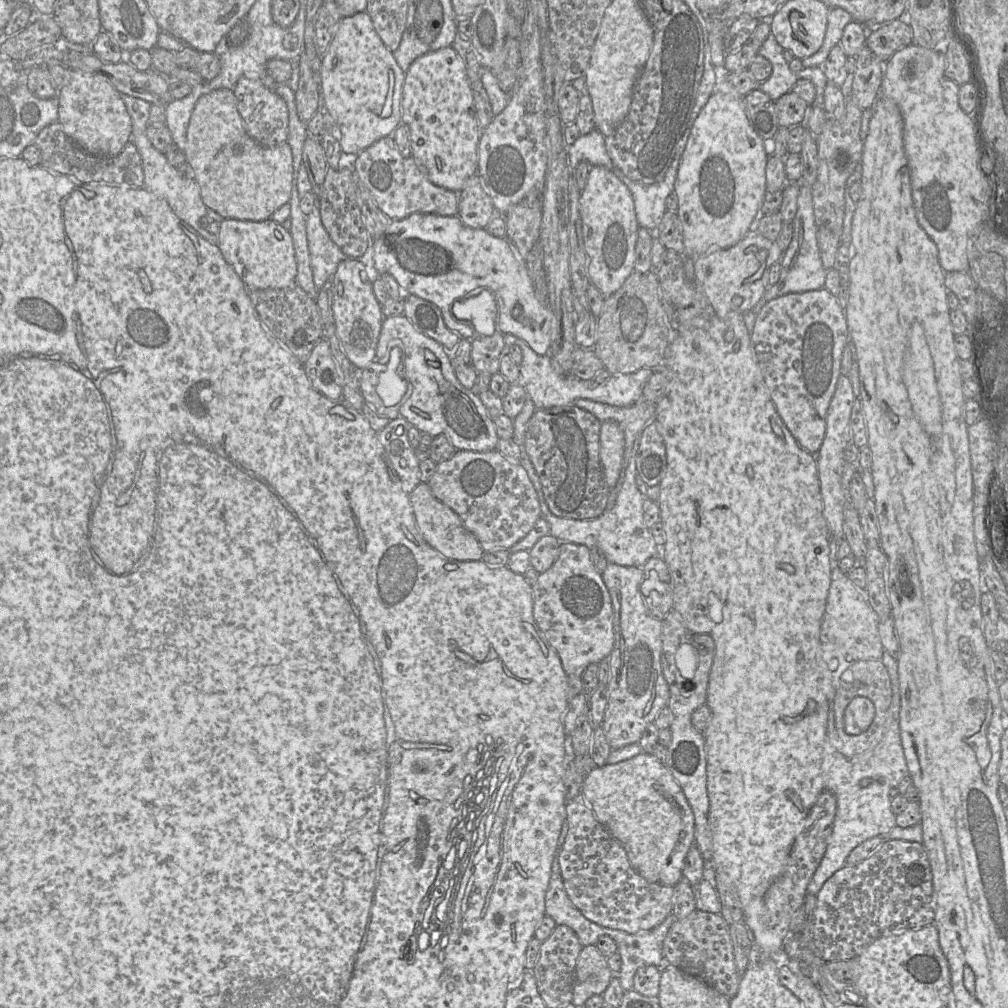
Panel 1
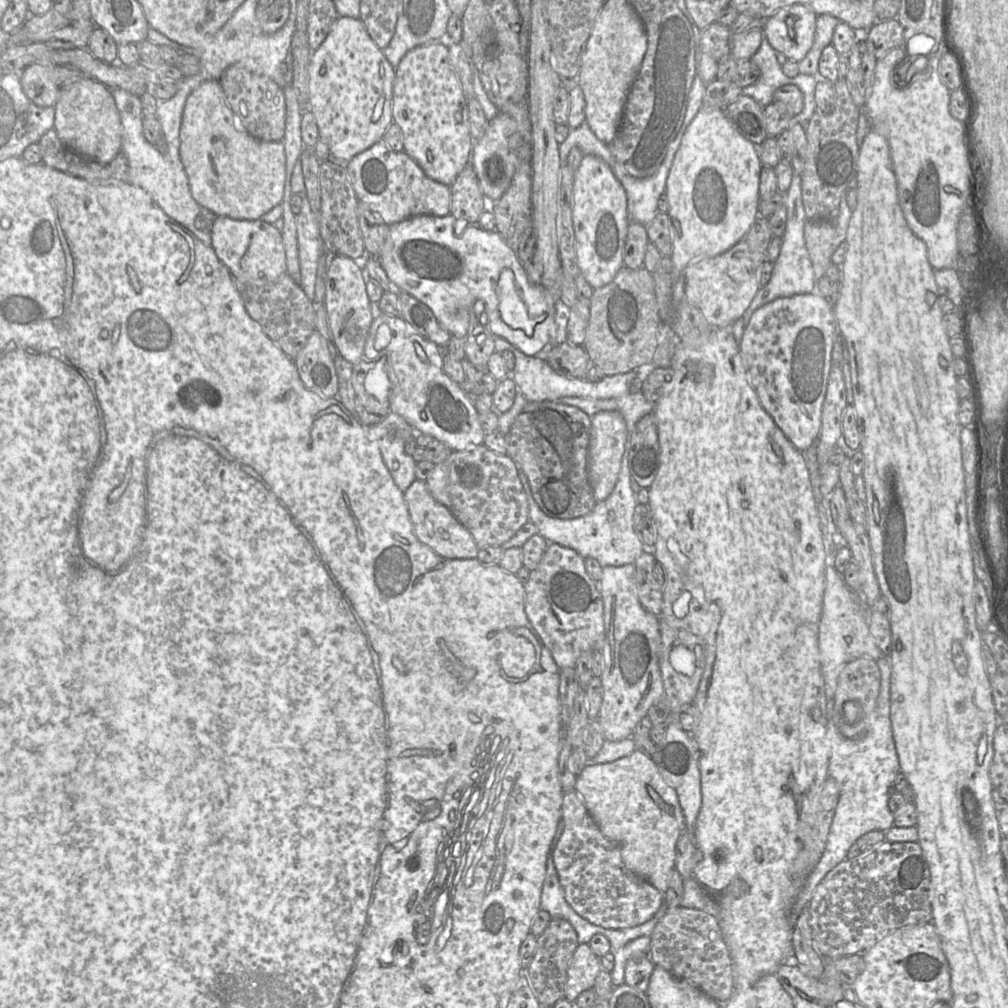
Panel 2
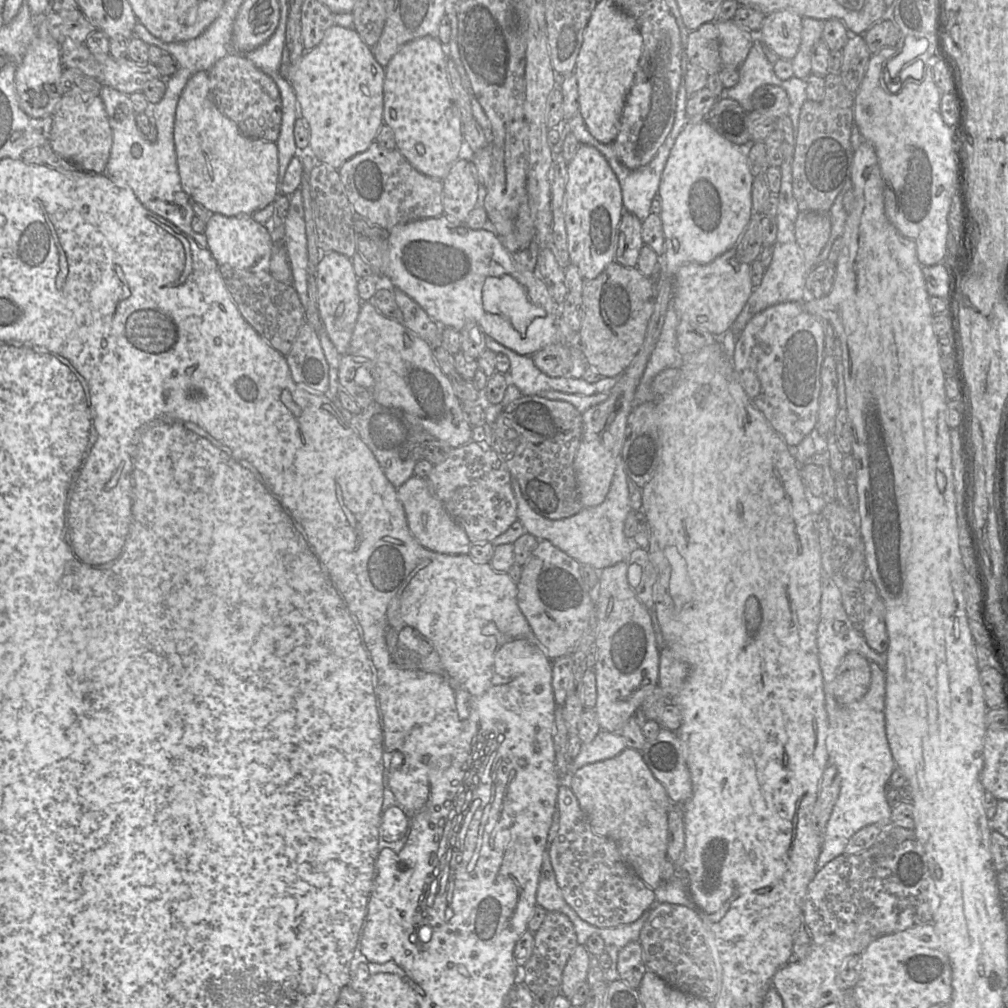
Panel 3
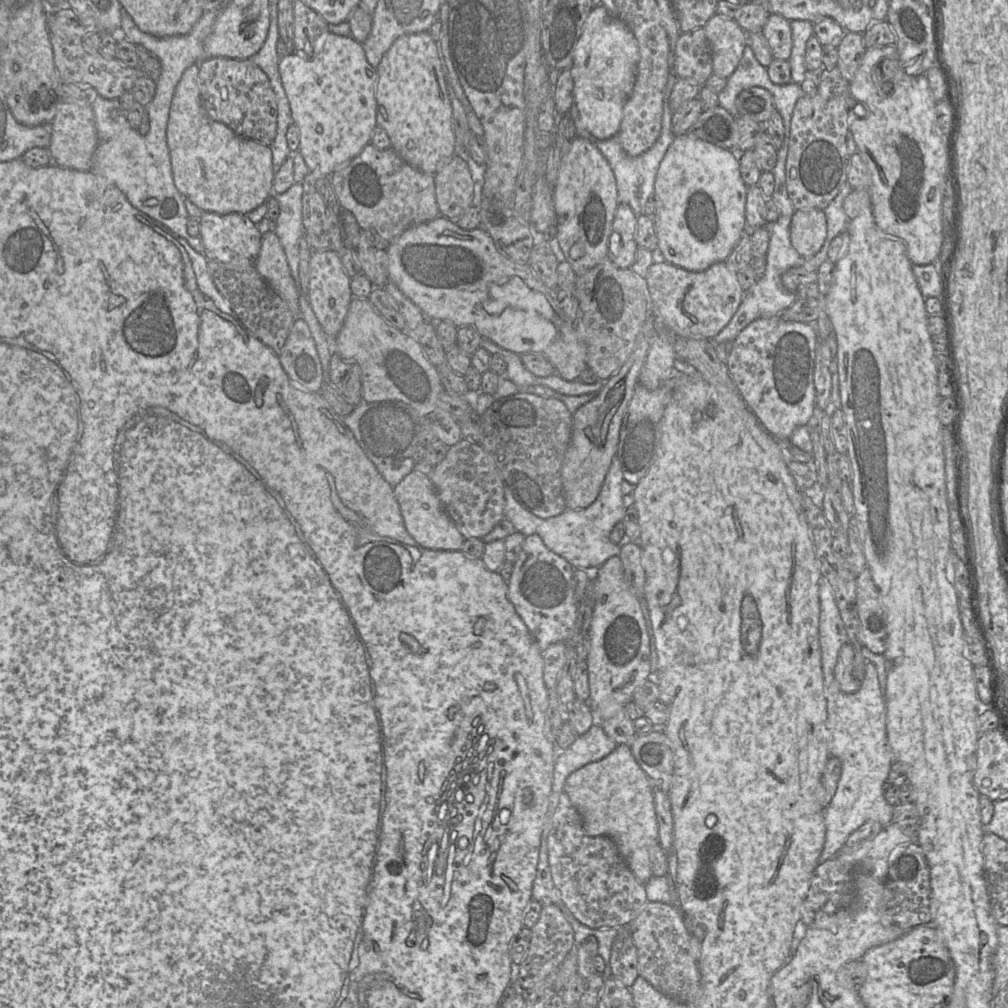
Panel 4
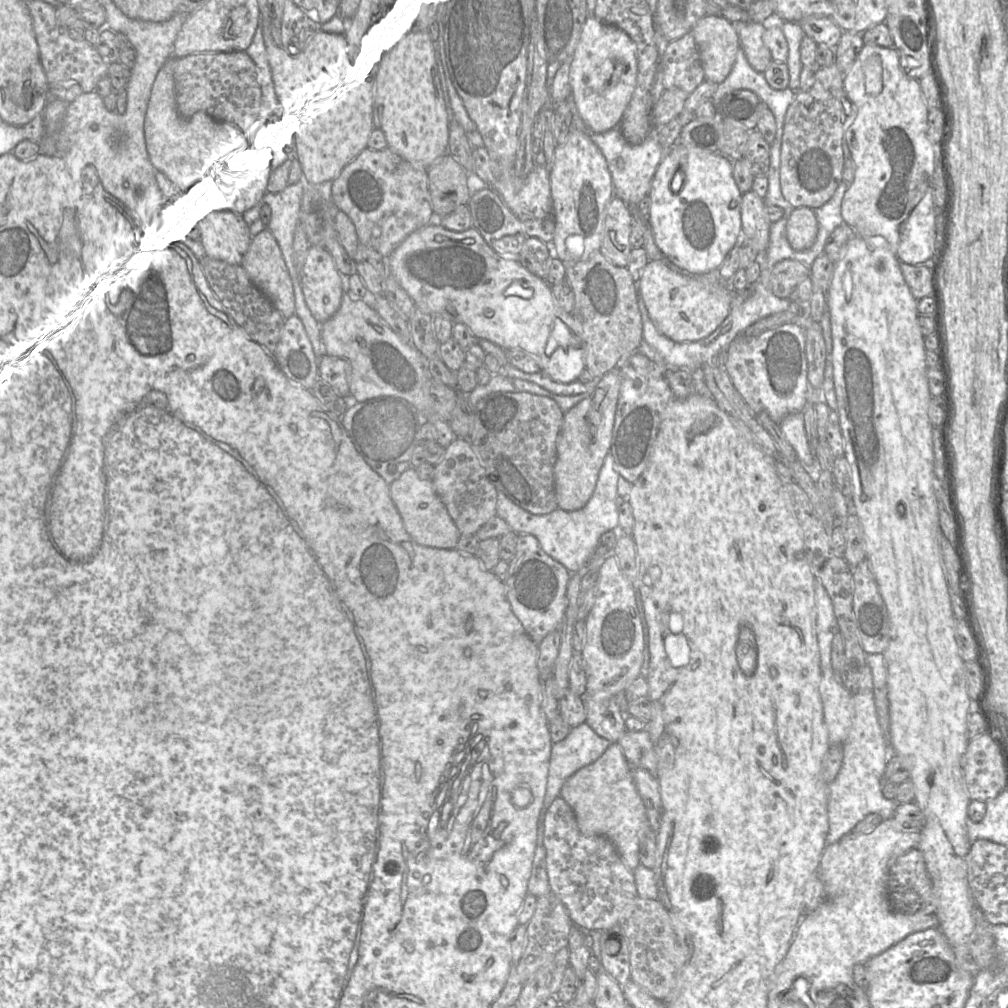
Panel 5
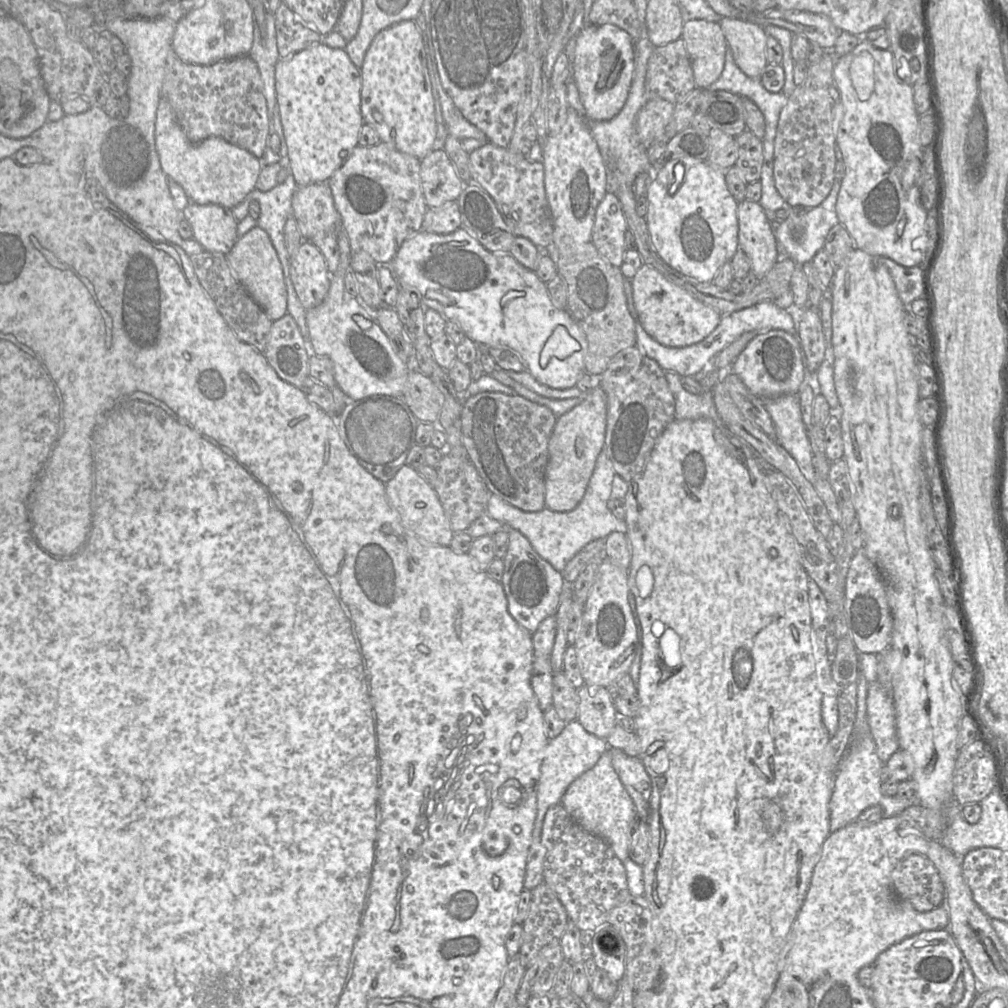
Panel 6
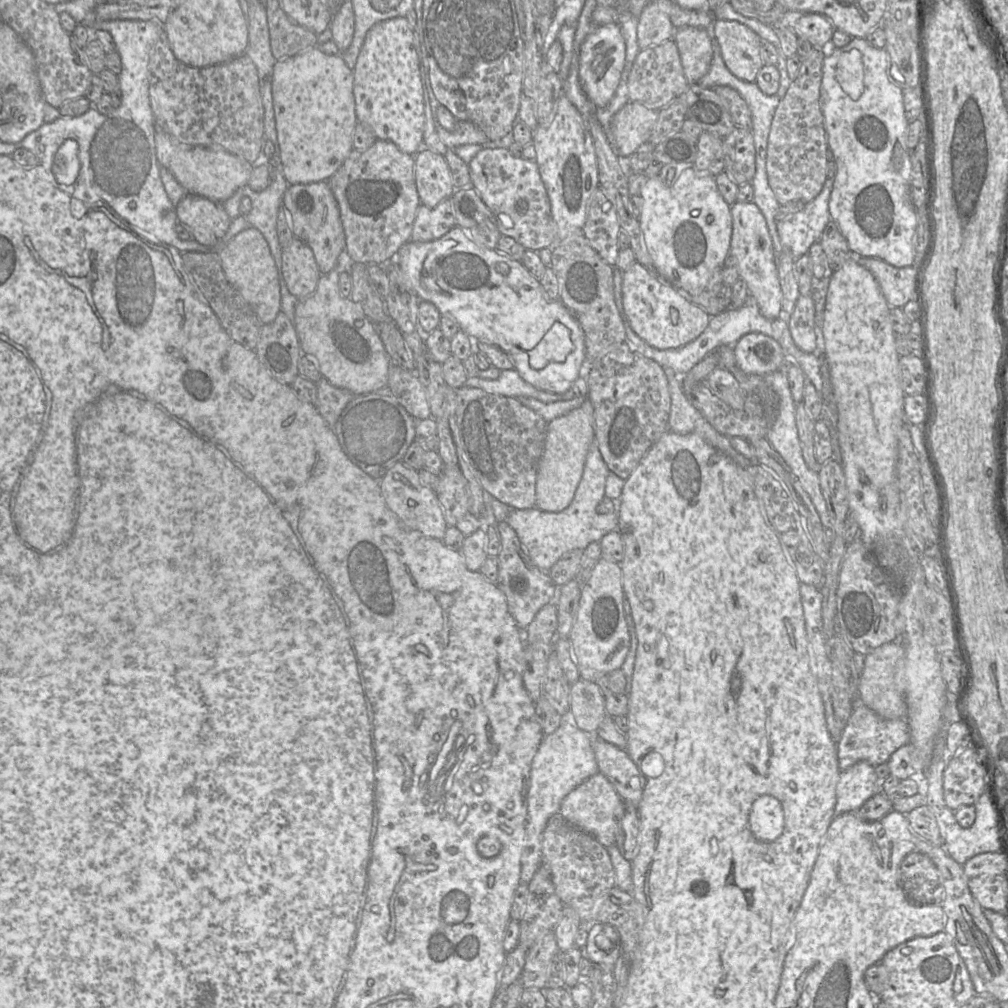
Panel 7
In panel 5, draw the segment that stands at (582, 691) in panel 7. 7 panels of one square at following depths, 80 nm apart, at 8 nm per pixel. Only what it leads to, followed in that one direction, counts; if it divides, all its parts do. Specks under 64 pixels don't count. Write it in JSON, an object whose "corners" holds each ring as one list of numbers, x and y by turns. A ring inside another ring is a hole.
{"corners":[[589,694,583,698,587,718,586,722,599,736,617,743,625,733,626,715,617,705,614,697,602,697,600,694]]}

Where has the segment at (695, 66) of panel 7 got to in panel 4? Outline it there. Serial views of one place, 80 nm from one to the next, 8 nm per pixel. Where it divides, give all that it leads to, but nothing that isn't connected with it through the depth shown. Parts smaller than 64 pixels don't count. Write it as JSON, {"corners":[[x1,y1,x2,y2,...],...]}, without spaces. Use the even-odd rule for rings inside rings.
{"corners":[[717,13,703,29,712,52,713,74,728,79,743,56,747,46,747,32,734,20]]}

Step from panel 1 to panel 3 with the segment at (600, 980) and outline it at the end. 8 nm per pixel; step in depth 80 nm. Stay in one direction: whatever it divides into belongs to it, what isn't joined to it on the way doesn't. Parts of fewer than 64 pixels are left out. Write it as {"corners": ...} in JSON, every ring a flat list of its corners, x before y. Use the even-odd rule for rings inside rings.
{"corners":[[578,944,562,973,561,993,568,1000,584,982,587,982,589,961,590,953,585,945]]}

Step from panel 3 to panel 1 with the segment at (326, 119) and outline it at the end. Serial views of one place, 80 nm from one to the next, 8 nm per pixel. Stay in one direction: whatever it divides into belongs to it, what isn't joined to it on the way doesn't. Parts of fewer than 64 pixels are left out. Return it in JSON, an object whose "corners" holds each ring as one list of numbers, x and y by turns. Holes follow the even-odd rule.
{"corners":[[366,11,342,17,321,65,321,98,340,132,340,147,345,155,358,155,379,139,390,135,401,122,401,96,405,78,390,51,378,36]]}

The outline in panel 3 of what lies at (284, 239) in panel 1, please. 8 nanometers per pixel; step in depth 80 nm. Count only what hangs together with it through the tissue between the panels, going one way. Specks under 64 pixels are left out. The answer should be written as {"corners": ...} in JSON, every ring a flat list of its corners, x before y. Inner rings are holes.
{"corners":[[215,213,206,222,205,236,213,258,219,266,249,272,269,272,274,241,268,228,255,221,252,216,225,216]]}

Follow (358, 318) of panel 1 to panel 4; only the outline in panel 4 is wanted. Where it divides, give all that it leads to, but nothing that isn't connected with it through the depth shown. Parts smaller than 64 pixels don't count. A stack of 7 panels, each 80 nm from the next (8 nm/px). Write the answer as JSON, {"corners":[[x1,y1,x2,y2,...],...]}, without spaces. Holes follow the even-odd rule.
{"corners":[[331,250,316,251,311,255,308,300,310,306,328,335,332,355,335,353,335,339,343,328,353,295,350,290,351,277,346,273,340,255]]}

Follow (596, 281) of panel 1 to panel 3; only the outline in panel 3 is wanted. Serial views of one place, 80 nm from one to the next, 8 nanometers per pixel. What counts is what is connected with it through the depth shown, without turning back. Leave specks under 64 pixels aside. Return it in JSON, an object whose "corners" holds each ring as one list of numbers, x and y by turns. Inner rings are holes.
{"corners":[[580,144,567,170,564,220,569,256,583,279,591,280,616,258,619,224,625,211,621,187,604,156,590,145]]}

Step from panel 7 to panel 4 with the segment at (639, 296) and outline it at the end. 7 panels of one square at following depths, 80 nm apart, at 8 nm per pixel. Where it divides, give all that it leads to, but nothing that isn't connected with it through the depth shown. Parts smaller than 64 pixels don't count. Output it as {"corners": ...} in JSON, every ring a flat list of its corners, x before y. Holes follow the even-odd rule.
{"corners":[[656,254,645,280,654,317,675,337,682,338,714,338,729,323,745,293,737,273,729,270,725,262,692,272,666,262]]}

